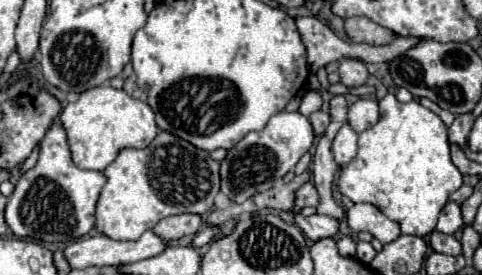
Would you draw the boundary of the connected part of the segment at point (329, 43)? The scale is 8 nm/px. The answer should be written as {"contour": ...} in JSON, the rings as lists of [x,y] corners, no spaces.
{"contour":[[[300,16],[296,18],[296,26],[298,26],[298,32],[302,36],[302,44],[306,46],[306,62],[308,62],[308,68],[310,72],[318,72],[320,68],[328,66],[330,62],[336,62],[338,58],[360,58],[362,62],[392,62],[396,56],[404,54],[408,48],[412,48],[412,44],[418,44],[416,38],[396,38],[392,44],[386,44],[386,46],[370,46],[370,44],[354,44],[354,42],[346,42],[346,40],[340,40],[326,24],[322,24],[320,20],[316,20],[314,16]]]}

